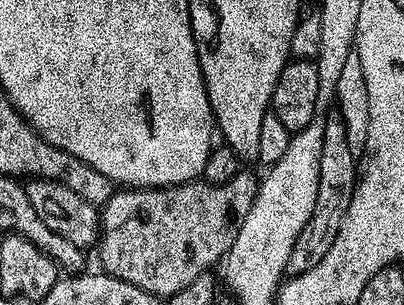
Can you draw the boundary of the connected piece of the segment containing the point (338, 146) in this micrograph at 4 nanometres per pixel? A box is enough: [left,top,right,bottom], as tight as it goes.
[288,106,358,276]

